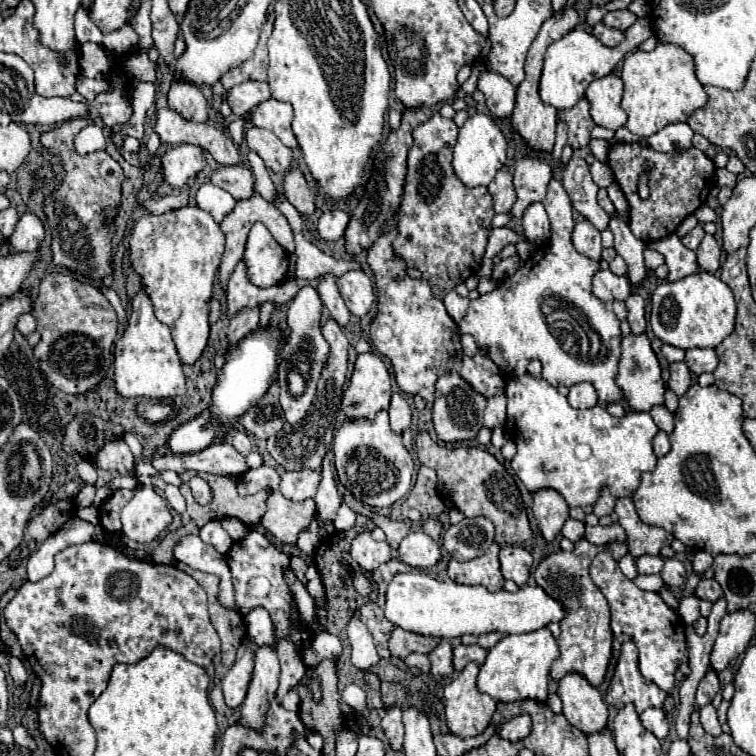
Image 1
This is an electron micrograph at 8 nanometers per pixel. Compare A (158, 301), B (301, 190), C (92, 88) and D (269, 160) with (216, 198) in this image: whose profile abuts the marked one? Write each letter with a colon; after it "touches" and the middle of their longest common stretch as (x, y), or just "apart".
A: touches (209, 214)
B: apart
C: apart
D: apart

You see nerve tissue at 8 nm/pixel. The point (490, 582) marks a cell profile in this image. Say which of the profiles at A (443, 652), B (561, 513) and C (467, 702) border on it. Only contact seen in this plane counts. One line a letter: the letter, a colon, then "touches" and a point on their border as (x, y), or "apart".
A: apart
B: apart
C: apart

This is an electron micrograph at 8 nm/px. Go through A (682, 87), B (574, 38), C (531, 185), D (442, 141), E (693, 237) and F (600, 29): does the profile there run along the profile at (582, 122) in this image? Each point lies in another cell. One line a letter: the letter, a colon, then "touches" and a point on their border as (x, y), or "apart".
A: apart
B: touches (573, 105)
C: apart
D: apart
E: apart
F: apart

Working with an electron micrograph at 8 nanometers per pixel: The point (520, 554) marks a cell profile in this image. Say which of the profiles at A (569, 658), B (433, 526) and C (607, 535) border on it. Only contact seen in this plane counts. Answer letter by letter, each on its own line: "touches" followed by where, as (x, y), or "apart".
A: touches (531, 572)
B: apart
C: apart

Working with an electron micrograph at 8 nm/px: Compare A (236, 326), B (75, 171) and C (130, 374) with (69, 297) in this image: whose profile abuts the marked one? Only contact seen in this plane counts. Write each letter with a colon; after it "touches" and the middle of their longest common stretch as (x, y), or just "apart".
A: apart
B: touches (82, 278)
C: touches (114, 346)

